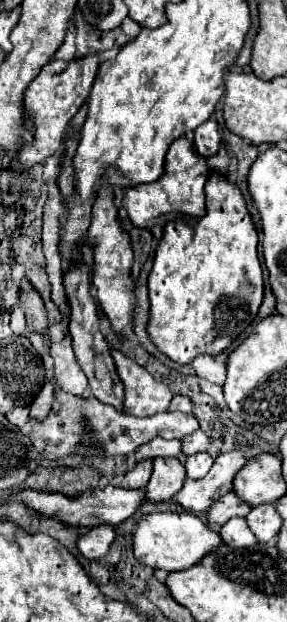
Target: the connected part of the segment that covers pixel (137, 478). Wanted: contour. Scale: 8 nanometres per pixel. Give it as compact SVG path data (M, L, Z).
M149 459L139 461L133 469L129 469L125 473L121 487L123 489L143 489L143 487L147 487L147 483L151 479L151 471L153 471L153 461L149 461Z

